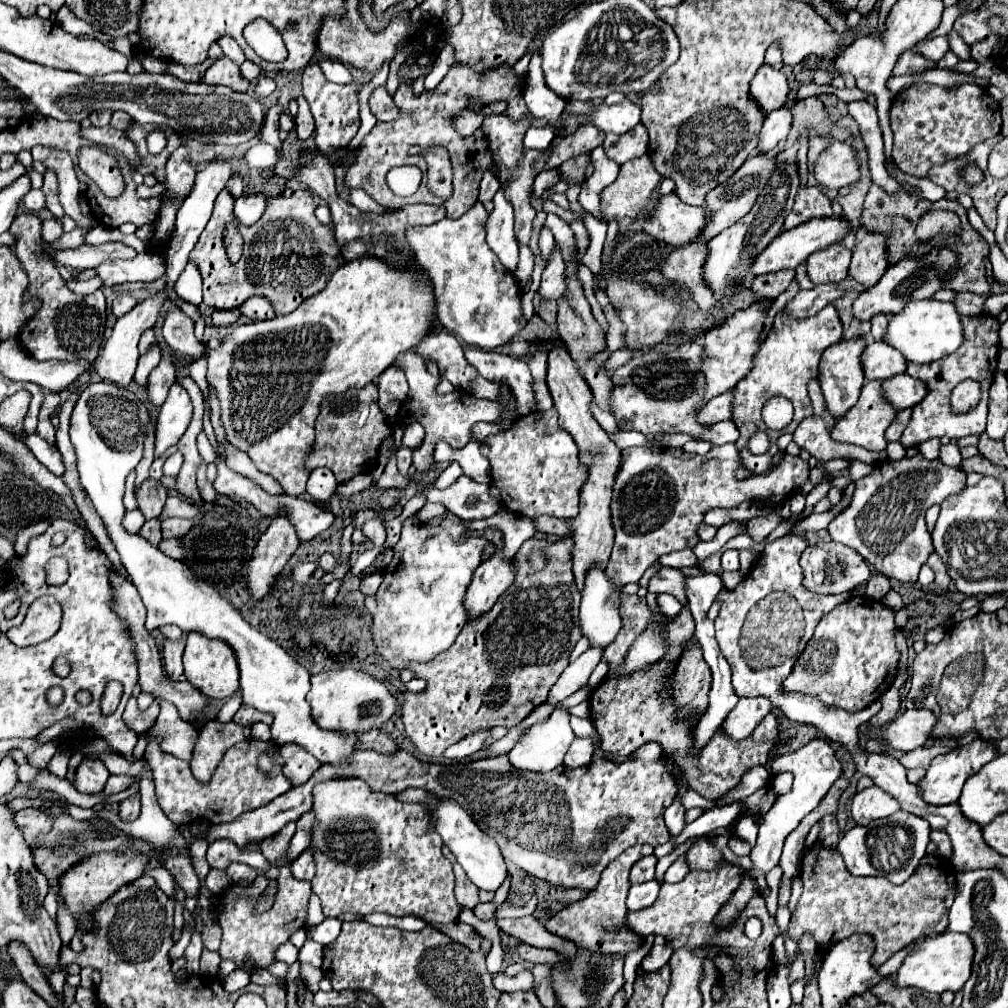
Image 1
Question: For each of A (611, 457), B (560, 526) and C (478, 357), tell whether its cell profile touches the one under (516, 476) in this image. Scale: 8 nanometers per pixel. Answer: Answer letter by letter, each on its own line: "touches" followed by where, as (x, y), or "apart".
A: touches (578, 456)
B: touches (552, 516)
C: touches (528, 413)

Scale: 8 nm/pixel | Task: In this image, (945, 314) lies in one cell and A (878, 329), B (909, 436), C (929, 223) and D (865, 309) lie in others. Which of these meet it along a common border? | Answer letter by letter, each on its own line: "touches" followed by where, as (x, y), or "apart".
A: touches (886, 327)
B: touches (946, 355)
C: apart
D: touches (908, 303)

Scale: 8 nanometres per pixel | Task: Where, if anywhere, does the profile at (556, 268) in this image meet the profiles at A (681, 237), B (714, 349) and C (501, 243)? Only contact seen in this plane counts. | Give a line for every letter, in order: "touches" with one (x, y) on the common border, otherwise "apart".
A: apart
B: apart
C: apart

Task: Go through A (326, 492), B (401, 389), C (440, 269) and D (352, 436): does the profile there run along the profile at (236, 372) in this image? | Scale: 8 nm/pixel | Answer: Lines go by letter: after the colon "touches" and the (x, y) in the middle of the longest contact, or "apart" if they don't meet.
A: touches (307, 479)
B: touches (384, 371)
C: touches (432, 287)
D: touches (319, 414)

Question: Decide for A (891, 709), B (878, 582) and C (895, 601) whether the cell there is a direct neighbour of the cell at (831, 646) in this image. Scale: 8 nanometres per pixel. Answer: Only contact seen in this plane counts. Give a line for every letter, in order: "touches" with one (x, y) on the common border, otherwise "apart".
A: touches (885, 691)
B: touches (873, 599)
C: touches (887, 606)

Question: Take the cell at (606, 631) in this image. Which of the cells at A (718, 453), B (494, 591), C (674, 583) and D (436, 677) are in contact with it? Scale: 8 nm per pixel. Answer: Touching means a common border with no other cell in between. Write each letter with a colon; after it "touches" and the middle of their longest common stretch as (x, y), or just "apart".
A: touches (611, 578)
B: apart
C: apart
D: touches (578, 616)

